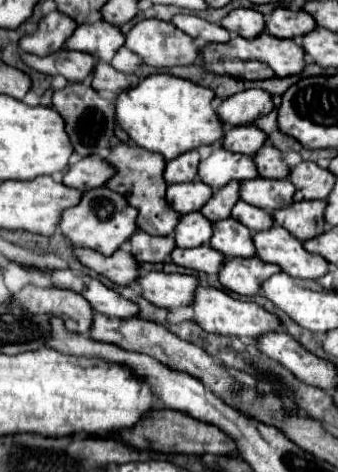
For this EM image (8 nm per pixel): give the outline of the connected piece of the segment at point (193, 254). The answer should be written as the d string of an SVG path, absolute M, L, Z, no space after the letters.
M201 245L201 247L193 247L193 249L177 247L171 253L171 257L173 257L173 263L177 263L181 267L189 267L195 271L211 273L211 275L217 275L221 265L225 263L225 255L215 251L211 245Z

